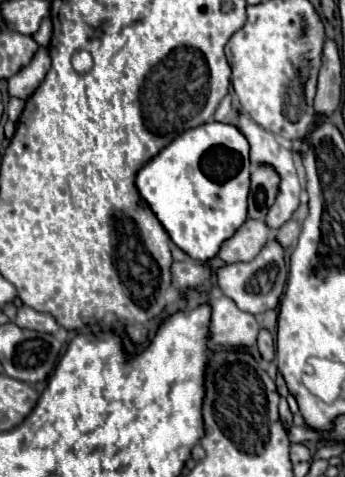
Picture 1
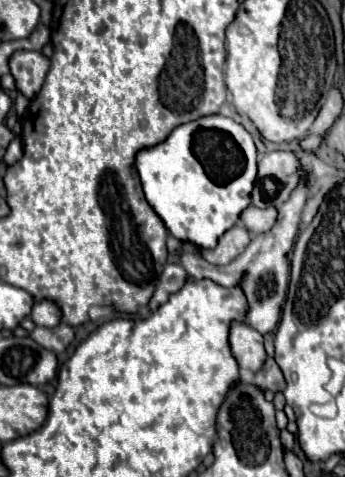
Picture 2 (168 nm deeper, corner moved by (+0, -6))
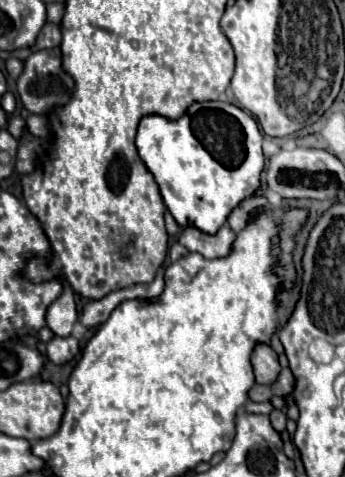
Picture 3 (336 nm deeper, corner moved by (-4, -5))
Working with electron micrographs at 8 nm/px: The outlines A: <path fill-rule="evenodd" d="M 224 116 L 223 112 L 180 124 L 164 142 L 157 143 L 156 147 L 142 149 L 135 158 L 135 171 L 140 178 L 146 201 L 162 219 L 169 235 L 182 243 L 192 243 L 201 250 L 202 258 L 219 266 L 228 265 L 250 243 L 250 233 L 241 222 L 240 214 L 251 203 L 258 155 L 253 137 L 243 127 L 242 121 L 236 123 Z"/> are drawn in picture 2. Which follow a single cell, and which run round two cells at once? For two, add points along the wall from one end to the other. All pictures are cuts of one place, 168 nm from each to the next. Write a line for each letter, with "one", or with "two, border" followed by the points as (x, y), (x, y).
A: two, border (239, 220), (217, 240), (212, 248), (201, 250)

